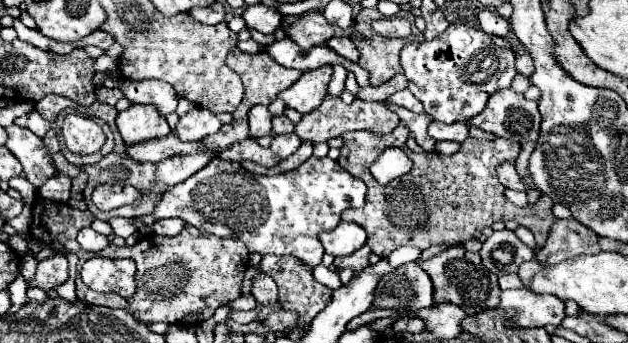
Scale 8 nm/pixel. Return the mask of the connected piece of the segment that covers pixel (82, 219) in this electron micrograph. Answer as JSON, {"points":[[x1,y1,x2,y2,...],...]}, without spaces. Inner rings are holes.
{"points":[[37,197,33,205,29,233,39,243,53,247,57,253,67,253,67,251,77,253,81,267,87,259,93,257,93,253,83,251,75,237,82,228,90,226,94,219,89,210,77,211,67,203,57,203]]}

